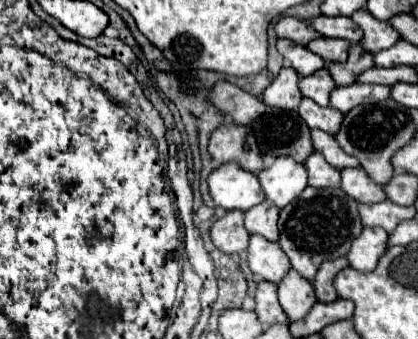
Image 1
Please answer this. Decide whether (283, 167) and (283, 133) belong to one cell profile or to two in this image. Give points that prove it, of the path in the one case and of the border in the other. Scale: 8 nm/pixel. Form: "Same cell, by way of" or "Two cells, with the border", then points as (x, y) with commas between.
Two cells, with the border (271, 161), (273, 159), (279, 158), (280, 156), (289, 156), (290, 158), (294, 158), (296, 162), (304, 163)

